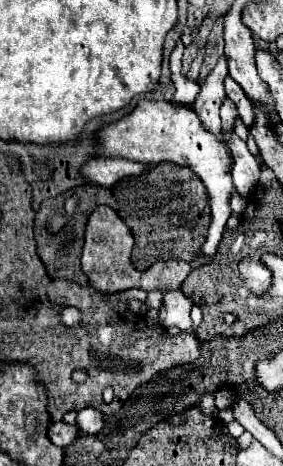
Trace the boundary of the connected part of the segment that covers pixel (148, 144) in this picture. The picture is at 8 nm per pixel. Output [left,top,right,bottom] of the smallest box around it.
[99,99,235,257]

